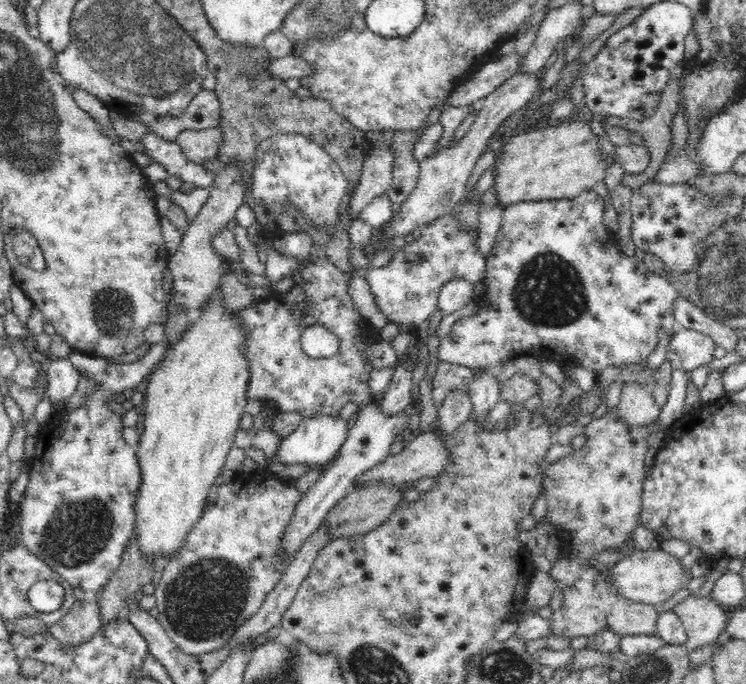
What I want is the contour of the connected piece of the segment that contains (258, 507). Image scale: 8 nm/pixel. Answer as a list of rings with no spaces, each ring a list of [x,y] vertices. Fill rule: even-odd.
[[[276,476],[248,480],[244,482],[244,488],[242,480],[232,480],[230,484],[210,488],[200,520],[186,536],[180,550],[169,558],[154,593],[158,608],[156,617],[182,652],[197,655],[220,648],[233,637],[243,622],[260,610],[266,596],[282,581],[282,575],[286,574],[292,561],[284,559],[280,548],[286,526],[303,495],[298,488],[276,480]]]

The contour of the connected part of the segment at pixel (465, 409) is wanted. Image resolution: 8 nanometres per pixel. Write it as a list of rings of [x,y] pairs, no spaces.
[[[466,391],[450,392],[442,406],[437,409],[437,421],[439,428],[436,431],[440,435],[454,435],[456,430],[471,419],[473,404],[469,393]]]

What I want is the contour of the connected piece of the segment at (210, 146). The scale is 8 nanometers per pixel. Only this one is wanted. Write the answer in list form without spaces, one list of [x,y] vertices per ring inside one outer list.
[[[218,126],[204,130],[182,129],[176,137],[184,156],[194,164],[203,165],[219,153],[223,132]]]

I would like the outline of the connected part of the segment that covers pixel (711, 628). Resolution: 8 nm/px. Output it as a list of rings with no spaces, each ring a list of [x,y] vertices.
[[[694,594],[679,602],[673,610],[685,628],[687,641],[684,645],[691,651],[716,644],[729,620],[728,610],[721,603]]]

